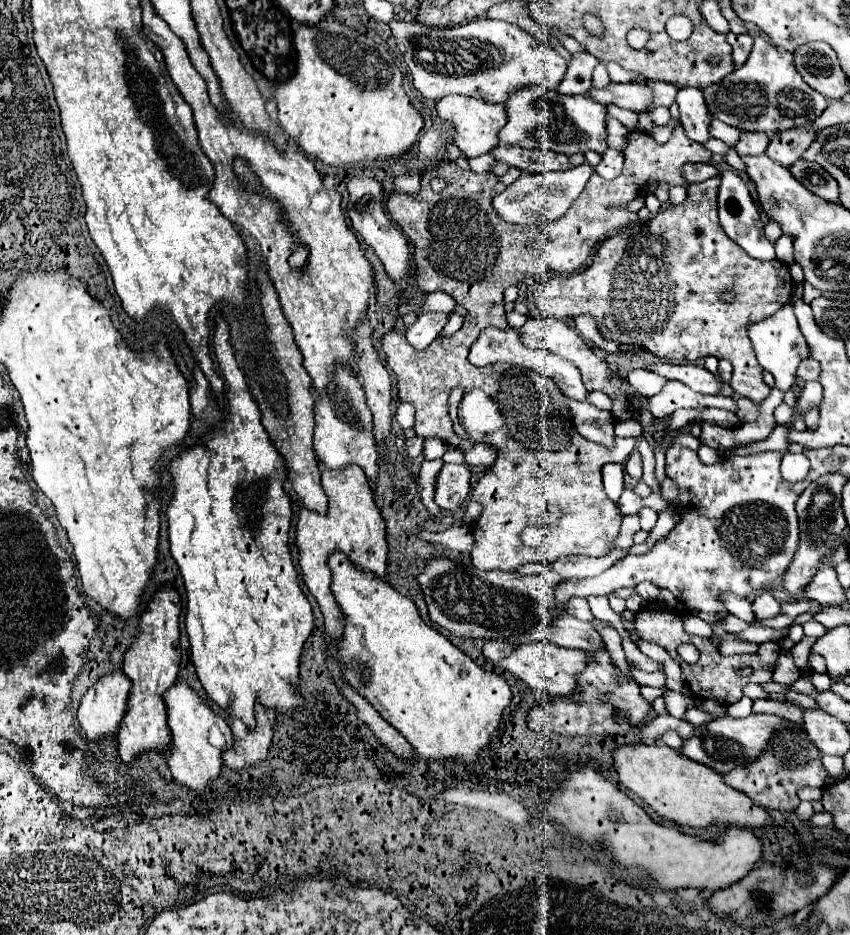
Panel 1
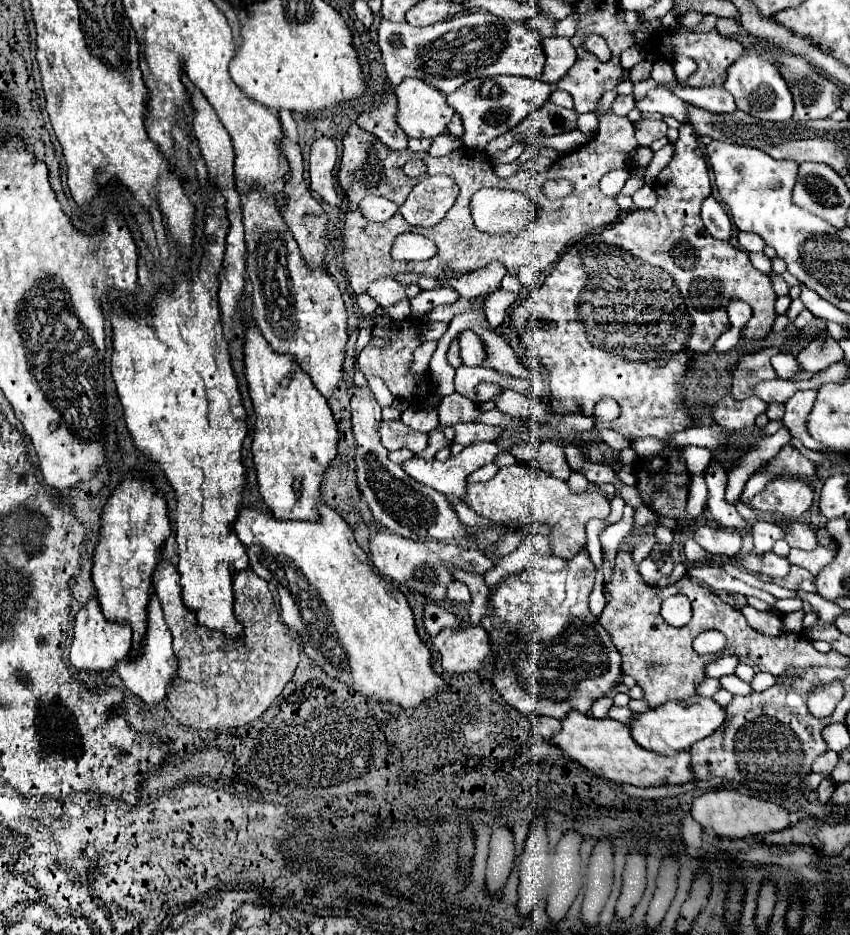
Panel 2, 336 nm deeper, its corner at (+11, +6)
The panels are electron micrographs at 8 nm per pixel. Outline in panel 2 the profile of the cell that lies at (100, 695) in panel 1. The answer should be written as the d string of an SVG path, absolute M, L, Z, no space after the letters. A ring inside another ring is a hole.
M91 598L75 616L73 624L73 644L71 644L71 664L79 670L109 670L117 664L117 660L125 658L131 652L131 626L129 624L119 624L119 622L109 622L103 618L101 606L97 598Z

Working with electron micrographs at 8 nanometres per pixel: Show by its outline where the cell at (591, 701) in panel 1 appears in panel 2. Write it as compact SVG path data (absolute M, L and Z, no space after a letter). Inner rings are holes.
M581 550L567 566L559 572L545 570L521 570L519 574L507 574L489 598L491 614L481 620L481 626L489 634L491 650L495 654L493 668L493 686L501 698L513 706L519 714L529 716L541 712L557 720L565 718L569 710L587 714L591 704L613 692L621 676L621 654L613 646L605 628L589 610L589 594L593 590L595 566L589 560L587 552Z

